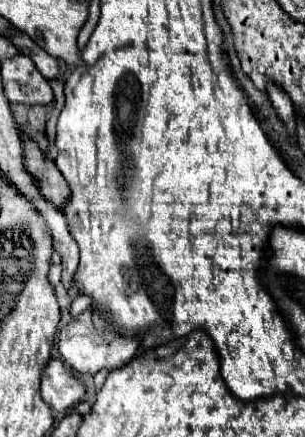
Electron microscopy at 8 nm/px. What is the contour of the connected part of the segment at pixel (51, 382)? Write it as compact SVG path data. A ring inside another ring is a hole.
M51 359L41 373L41 397L57 413L73 409L83 399L85 387L65 363Z

